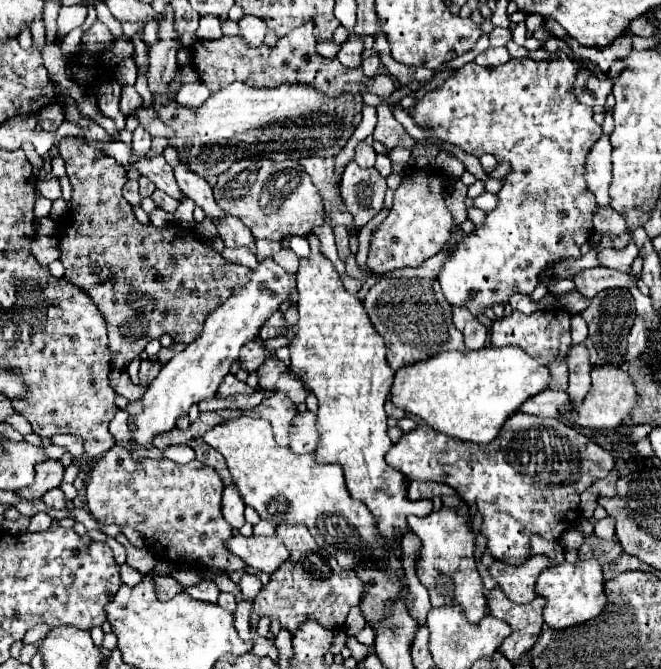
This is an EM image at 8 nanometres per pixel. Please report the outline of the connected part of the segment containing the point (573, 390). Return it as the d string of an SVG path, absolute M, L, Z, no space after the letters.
M576 344L568 352L568 368L570 368L570 386L568 386L568 396L572 404L582 404L586 394L592 388L590 380L590 370L592 364L588 360L588 350L584 344Z

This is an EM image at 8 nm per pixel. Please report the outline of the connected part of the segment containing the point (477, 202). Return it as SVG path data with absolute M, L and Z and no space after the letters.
M484 192L484 194L480 194L478 198L474 198L474 206L480 208L480 210L484 210L484 212L492 212L492 210L496 210L496 206L498 206L498 194Z

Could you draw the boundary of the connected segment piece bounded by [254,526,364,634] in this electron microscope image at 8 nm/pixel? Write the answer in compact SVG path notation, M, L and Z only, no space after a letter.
M278 526L276 536L282 538L292 556L272 574L272 580L262 586L260 594L254 598L254 612L260 618L278 620L290 634L296 634L298 626L308 620L314 620L332 632L342 630L350 608L358 606L364 594L358 574L354 570L342 570L338 562L334 562L334 556L314 542L306 526Z

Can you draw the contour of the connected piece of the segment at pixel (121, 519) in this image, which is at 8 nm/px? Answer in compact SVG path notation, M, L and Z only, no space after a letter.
M114 446L92 468L86 502L90 514L100 524L134 528L156 554L174 552L178 558L192 560L202 568L246 570L246 562L226 548L232 528L222 518L222 490L224 484L218 474L198 460L188 464L176 464L168 458L132 462L126 448Z

